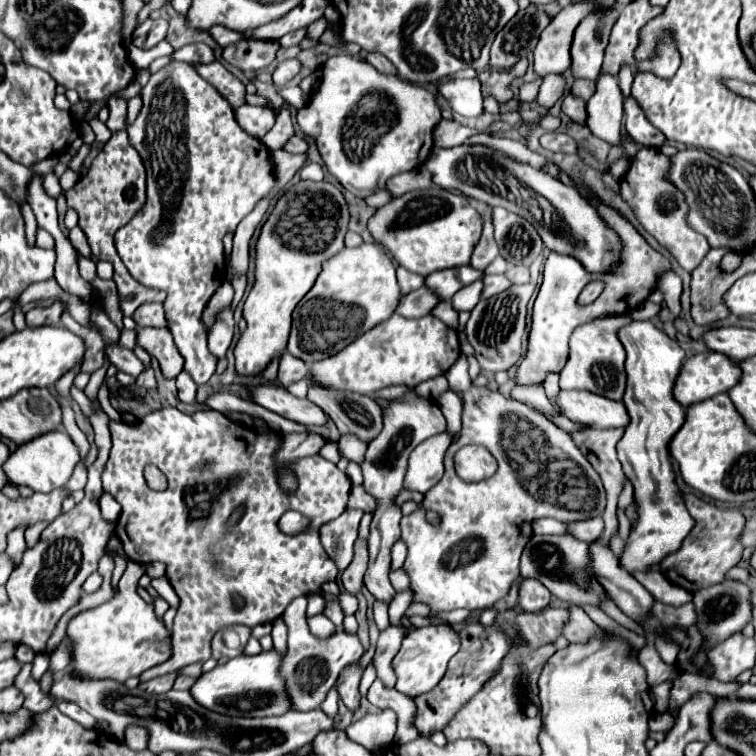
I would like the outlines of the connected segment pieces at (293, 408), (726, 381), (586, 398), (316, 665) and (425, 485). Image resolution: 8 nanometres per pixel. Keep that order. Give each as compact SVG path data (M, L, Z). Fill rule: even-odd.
M260 386L260 388L250 388L256 404L290 418L294 422L300 422L304 426L324 426L328 416L324 414L322 408L318 408L310 400L300 400L292 396L286 388L282 386Z
M702 352L688 358L674 386L676 400L688 408L690 404L708 400L720 392L728 392L740 380L738 362L720 352Z
M562 390L558 404L564 416L588 428L626 428L630 422L630 416L622 402L604 398L600 394Z
M302 596L302 598L296 598L282 614L282 620L286 622L286 628L288 628L288 654L282 662L282 674L288 682L288 692L290 692L294 710L318 708L324 702L328 690L338 680L340 670L346 664L360 660L364 654L364 646L358 634L348 634L344 630L338 630L328 638L316 638L306 624L306 607L307 598ZM310 670L312 674L308 676Z
M444 432L436 438L424 440L412 450L404 476L404 490L426 494L440 482L444 474L444 452L448 450L450 442L452 438Z

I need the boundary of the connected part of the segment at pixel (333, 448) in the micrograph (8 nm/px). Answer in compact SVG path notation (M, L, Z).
M326 442L324 448L322 448L318 454L320 454L322 458L334 462L334 464L338 464L338 460L340 460L340 450L338 450L338 446L336 446L334 442Z

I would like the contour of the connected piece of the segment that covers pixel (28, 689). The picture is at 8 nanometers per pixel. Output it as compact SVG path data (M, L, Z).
M26 664L24 670L20 672L20 678L16 678L14 684L24 694L24 706L28 710L40 714L40 712L50 710L56 704L56 700L54 700L54 696L50 696L50 694L46 694L46 692L40 690L40 684L30 676L30 668L32 666Z

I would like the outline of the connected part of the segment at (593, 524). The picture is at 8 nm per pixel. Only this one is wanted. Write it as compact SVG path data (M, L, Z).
M602 516L590 518L590 520L580 520L580 522L568 522L568 534L584 540L584 542L594 542L602 536L604 532L604 522Z

